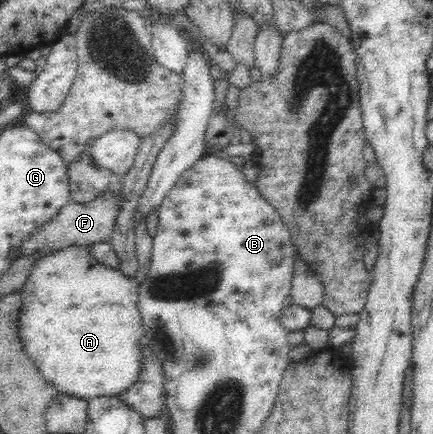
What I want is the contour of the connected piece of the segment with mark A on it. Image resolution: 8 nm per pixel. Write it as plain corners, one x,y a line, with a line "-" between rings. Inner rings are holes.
68,246
44,255
29,271
26,282
20,286
21,311
17,332
26,354
40,374
60,392
83,399
117,396
134,384
141,365
141,352
147,347
139,330
138,282
128,279
117,268
98,262
84,246

